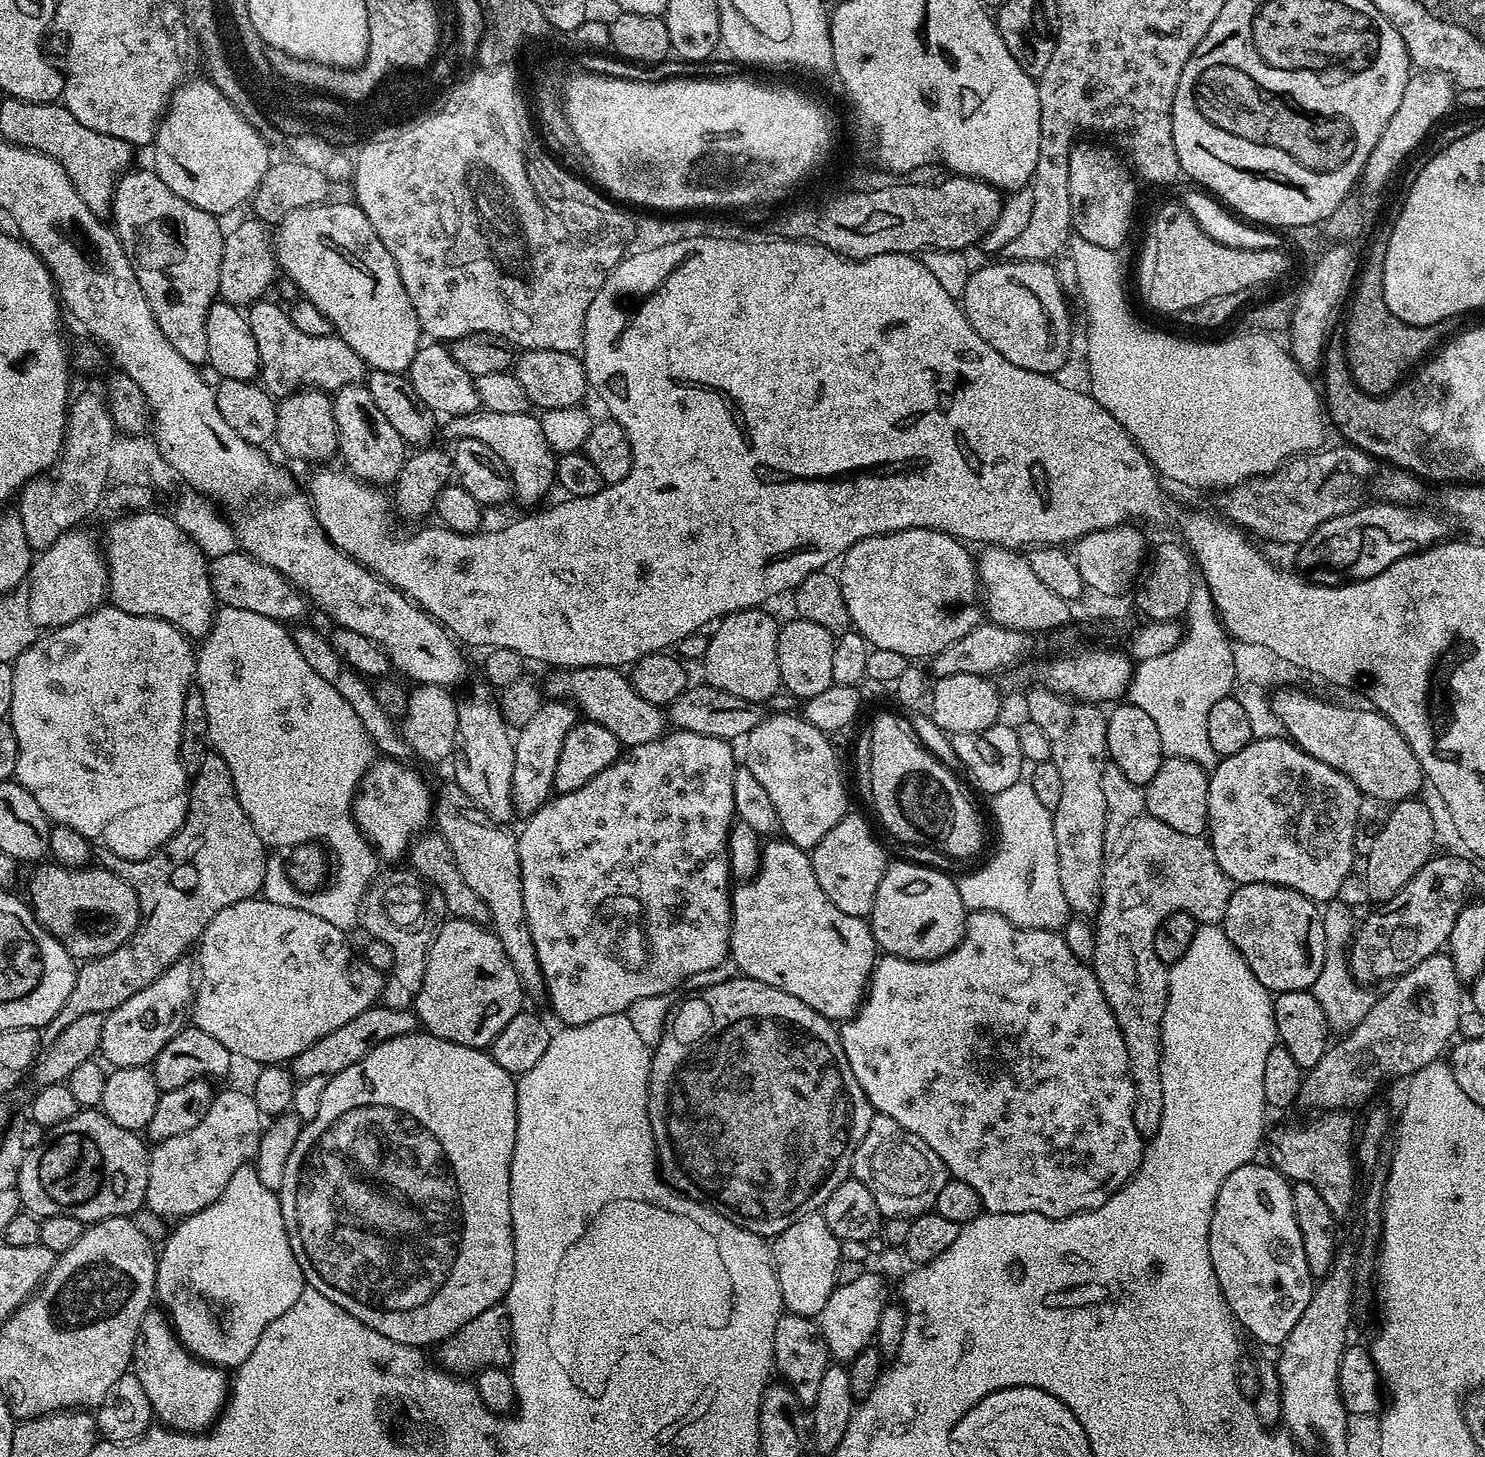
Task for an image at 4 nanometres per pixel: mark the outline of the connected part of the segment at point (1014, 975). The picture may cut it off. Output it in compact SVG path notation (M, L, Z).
M969 911L964 922L964 937L961 938L958 947L952 950L950 954L946 954L937 960L907 960L906 958L898 958L887 954L881 955L872 967L872 979L868 981L868 990L863 1002L860 1003L859 1010L849 1020L841 1023L838 1031L840 1033L840 1045L846 1054L846 1062L850 1062L850 1070L854 1070L854 1078L858 1078L858 1086L862 1086L862 1090L872 1104L873 1109L879 1115L894 1118L894 1122L898 1122L898 1126L910 1130L910 1134L918 1134L918 1138L922 1138L922 1142L926 1142L926 1146L930 1146L930 1150L934 1150L934 1154L938 1154L938 1158L942 1158L951 1179L966 1182L966 1186L971 1186L974 1189L980 1199L980 1207L985 1213L993 1216L1009 1216L1010 1214L1022 1214L1023 1212L1037 1212L1057 1220L1058 1218L1073 1216L1079 1212L1089 1212L1098 1206L1102 1206L1127 1180L1132 1179L1132 1175L1138 1170L1140 1161L1144 1158L1146 1144L1138 1134L1132 1117L1136 1091L1132 1085L1132 1077L1128 1075L1126 1042L1122 1042L1122 1030L1098 986L1098 978L1095 972L1085 961L1074 958L1070 946L1066 946L1064 937L1060 932L1019 928L1011 924L1002 914Z

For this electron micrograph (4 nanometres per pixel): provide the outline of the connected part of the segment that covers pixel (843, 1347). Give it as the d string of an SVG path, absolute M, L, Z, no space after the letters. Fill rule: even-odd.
M865 1270L862 1278L854 1282L836 1285L818 1317L820 1332L828 1347L828 1355L833 1361L850 1362L862 1349L873 1343L878 1330L878 1318L882 1318L885 1303L884 1280L875 1276L872 1270Z

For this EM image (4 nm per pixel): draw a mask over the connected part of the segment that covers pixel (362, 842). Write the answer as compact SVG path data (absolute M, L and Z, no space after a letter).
M360 831L356 833L356 836L328 836L324 846L332 853L332 856L333 852L335 853L335 858L334 856L332 858L330 881L327 881L318 891L303 897L306 899L301 900L300 906L308 913L325 919L332 926L350 932L354 926L356 928L359 925L362 900L377 875L380 860L375 849Z

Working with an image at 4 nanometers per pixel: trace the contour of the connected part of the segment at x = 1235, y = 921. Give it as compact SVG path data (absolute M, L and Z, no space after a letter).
M1241 884L1233 887L1222 927L1226 938L1234 942L1238 954L1246 958L1246 966L1250 966L1254 978L1258 978L1258 982L1262 982L1262 986L1266 986L1269 992L1303 992L1315 985L1326 954L1324 918L1317 901L1306 898L1298 894L1298 890L1290 890L1286 886Z

